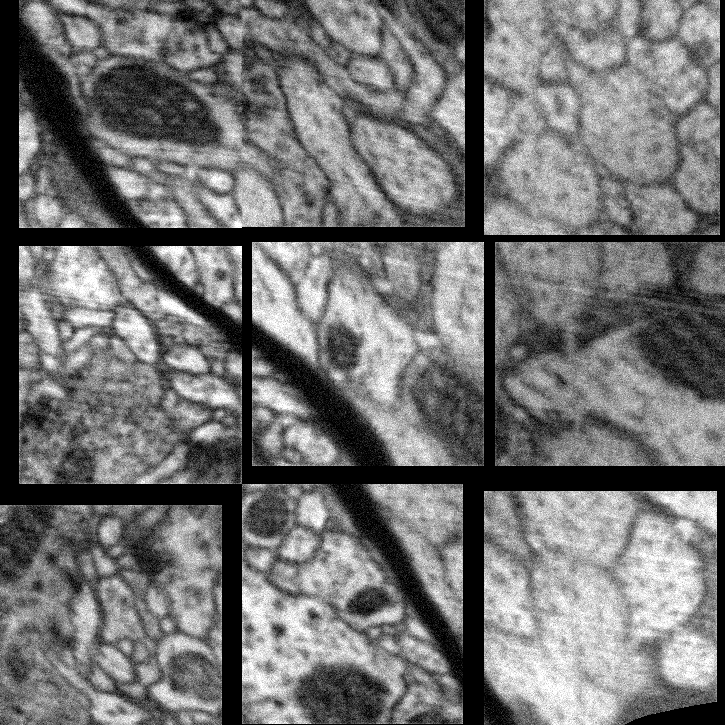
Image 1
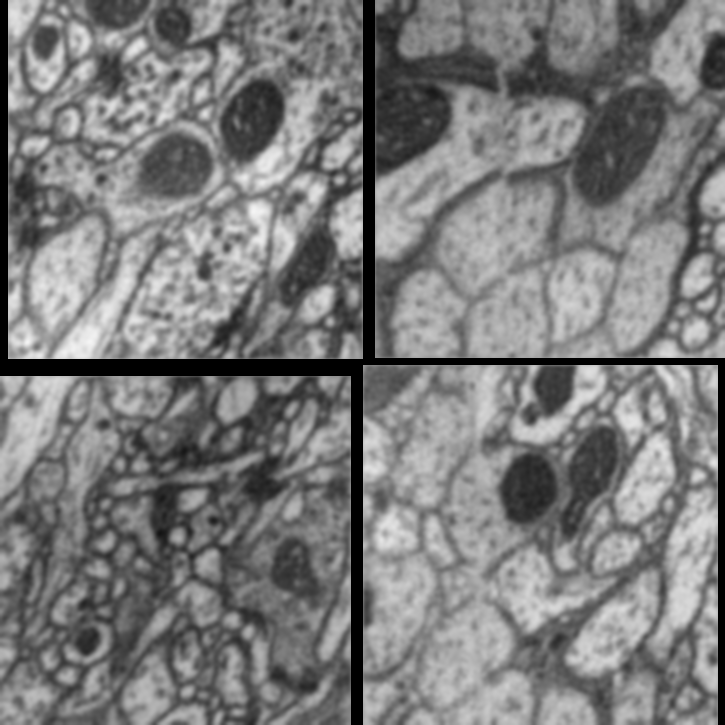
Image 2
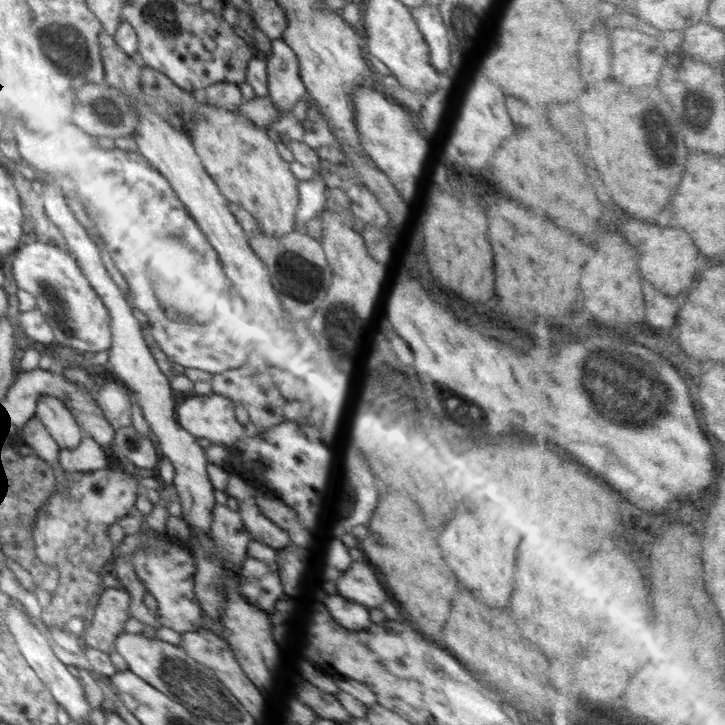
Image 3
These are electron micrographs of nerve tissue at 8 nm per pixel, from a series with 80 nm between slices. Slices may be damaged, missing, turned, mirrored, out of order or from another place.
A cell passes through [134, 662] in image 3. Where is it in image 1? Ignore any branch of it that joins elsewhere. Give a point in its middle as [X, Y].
[191, 680]

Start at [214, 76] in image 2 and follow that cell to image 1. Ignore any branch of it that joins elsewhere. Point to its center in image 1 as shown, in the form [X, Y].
[38, 18]

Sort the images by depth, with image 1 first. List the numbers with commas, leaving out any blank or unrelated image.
1, 2, 3

